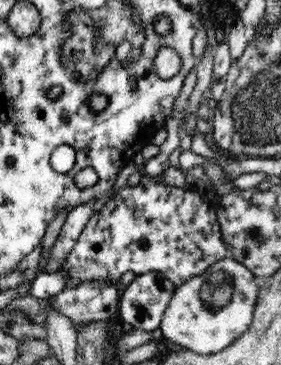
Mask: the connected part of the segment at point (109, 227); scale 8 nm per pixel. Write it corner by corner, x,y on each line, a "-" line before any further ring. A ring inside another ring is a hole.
142,175
136,186
126,186
117,192
99,212
91,215
73,249
64,259
60,270
67,273
69,287
78,287
92,279
108,283
120,282
120,277
126,271
134,271
137,276
160,271
177,287
228,256
229,251
221,238
216,208
210,209
208,197
205,193
196,192
193,186
189,183
183,189

